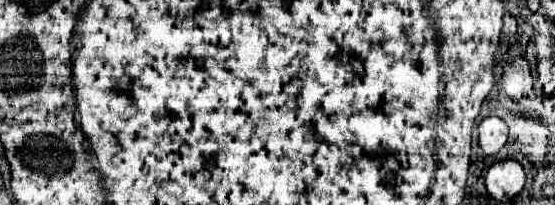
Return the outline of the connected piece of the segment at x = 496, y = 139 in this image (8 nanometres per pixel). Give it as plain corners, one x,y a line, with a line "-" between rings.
485,117
479,123
479,147
485,155
499,153
507,143
507,125
499,117

